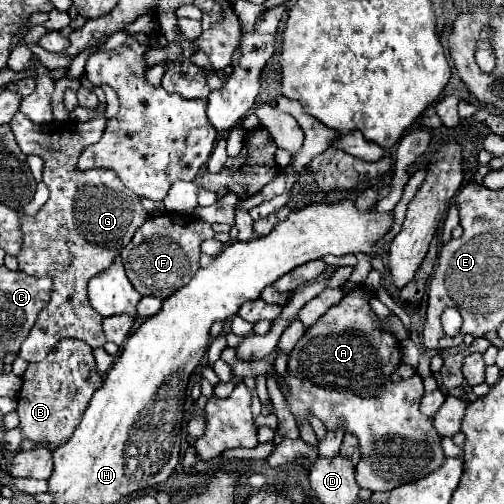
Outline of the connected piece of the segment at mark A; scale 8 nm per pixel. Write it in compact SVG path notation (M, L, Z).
M360 286L360 288L356 288L354 292L350 292L348 296L344 296L336 306L328 308L328 310L322 314L320 322L318 322L314 328L310 328L310 330L298 340L296 348L294 348L292 354L290 354L290 362L288 362L288 372L290 372L290 376L286 376L286 384L288 384L290 390L292 390L292 394L288 396L288 406L290 406L290 410L292 410L292 414L294 414L294 416L302 416L304 420L308 420L308 412L314 412L314 414L326 424L328 430L336 428L338 420L344 418L344 420L346 420L346 432L358 436L358 440L360 440L361 459L355 467L356 480L358 480L360 488L368 488L368 490L372 490L372 492L376 492L376 490L380 490L380 492L394 490L394 488L398 488L398 486L402 486L402 484L406 484L406 482L414 482L414 480L418 480L418 478L424 478L426 474L438 470L438 466L442 466L442 462L446 460L446 454L444 454L442 444L440 444L442 438L440 438L440 434L434 430L432 418L426 418L426 416L420 414L420 410L418 410L420 400L422 400L422 396L424 396L422 378L420 378L420 376L412 376L412 378L400 380L400 382L392 382L392 378L390 378L390 374L398 368L400 358L402 358L402 354L400 354L400 344L398 344L398 340L396 340L392 334L378 332L378 316L374 314L374 310L372 310L370 304L368 304L368 290L366 290L364 286Z

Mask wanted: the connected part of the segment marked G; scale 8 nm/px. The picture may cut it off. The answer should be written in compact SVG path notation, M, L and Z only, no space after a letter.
M20 112L10 126L22 152L36 154L44 160L42 174L44 184L50 190L48 202L34 218L24 214L22 208L17 210L24 234L24 244L18 254L20 270L30 276L46 276L52 280L52 298L38 314L38 320L30 330L30 336L22 342L18 356L26 362L40 362L64 338L84 340L92 348L104 346L106 336L102 330L102 316L90 306L86 284L92 276L100 274L114 262L148 214L142 208L140 198L128 190L112 170L80 172L76 168L84 146L100 140L106 126L104 114L88 122L66 122L50 134L42 134L42 128Z

